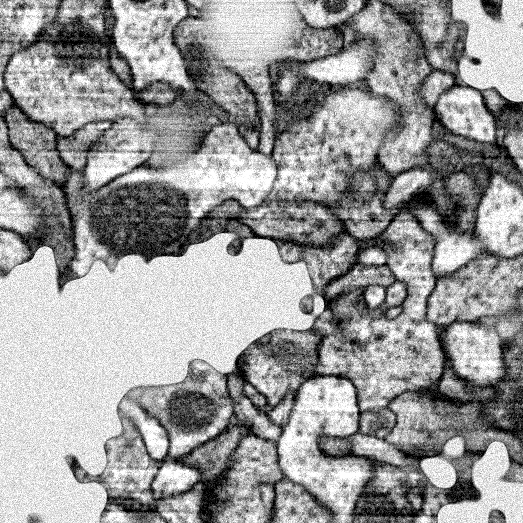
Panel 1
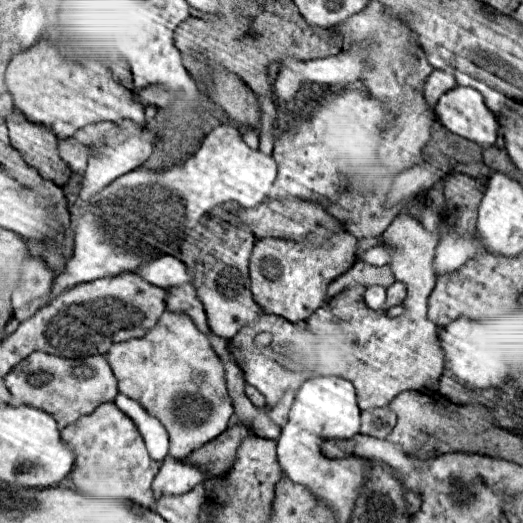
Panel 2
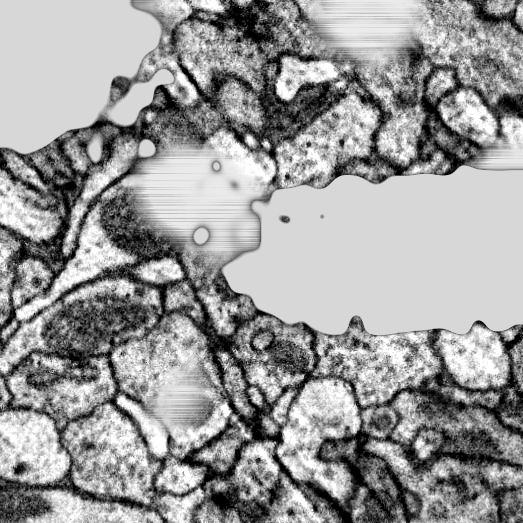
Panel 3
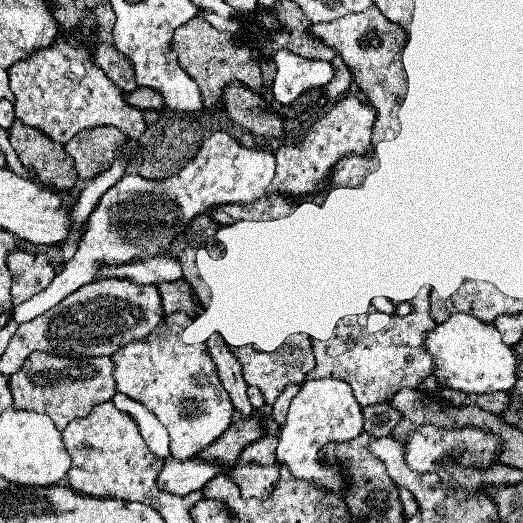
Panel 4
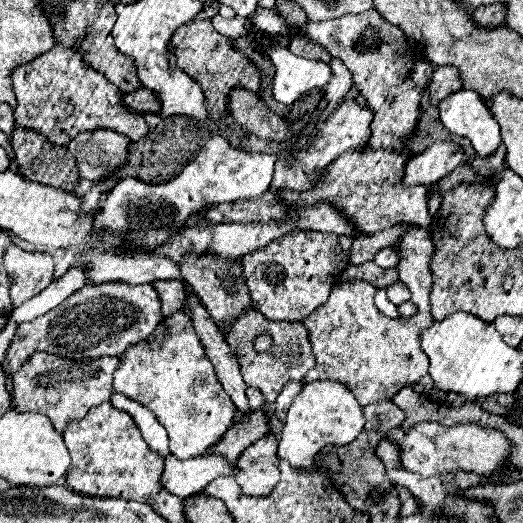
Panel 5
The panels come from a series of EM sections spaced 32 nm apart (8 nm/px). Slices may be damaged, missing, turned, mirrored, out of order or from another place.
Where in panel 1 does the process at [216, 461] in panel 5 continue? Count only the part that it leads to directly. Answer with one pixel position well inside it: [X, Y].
[173, 478]

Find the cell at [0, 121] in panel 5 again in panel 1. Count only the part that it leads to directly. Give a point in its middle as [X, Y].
[0, 104]

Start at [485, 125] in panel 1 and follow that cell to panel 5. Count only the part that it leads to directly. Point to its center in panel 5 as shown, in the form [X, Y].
[464, 113]

